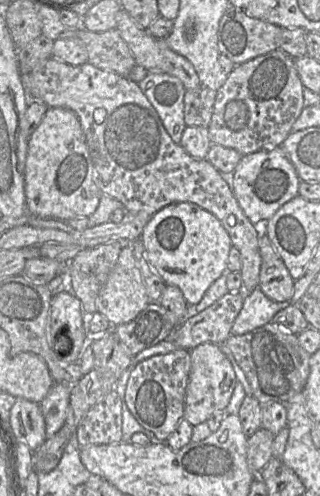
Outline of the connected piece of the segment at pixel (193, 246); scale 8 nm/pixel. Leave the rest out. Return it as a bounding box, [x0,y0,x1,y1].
[141,202,233,306]

